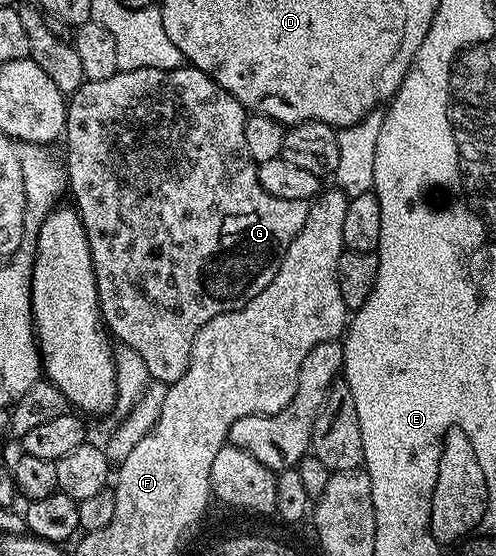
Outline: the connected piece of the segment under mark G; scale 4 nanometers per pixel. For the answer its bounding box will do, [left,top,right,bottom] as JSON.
[63,67,310,386]

